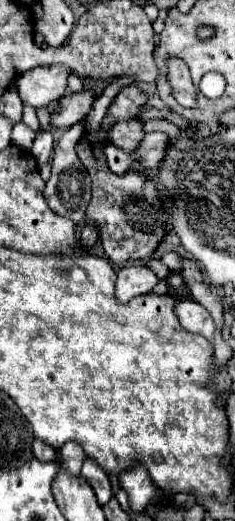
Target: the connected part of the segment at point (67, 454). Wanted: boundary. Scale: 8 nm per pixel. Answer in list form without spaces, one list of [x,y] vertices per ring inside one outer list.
[[[66,442],[60,452],[58,452],[60,460],[64,462],[64,466],[68,466],[68,470],[72,470],[72,474],[80,474],[80,468],[82,468],[82,462],[86,458],[82,446],[78,442]]]

